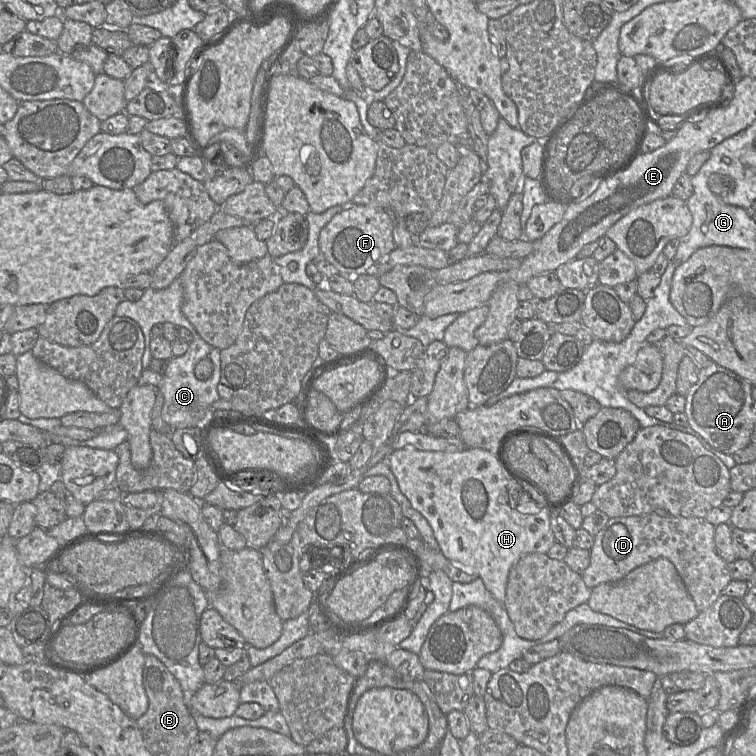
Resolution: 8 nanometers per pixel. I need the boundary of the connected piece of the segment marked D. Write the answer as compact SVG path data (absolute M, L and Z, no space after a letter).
M648 514L611 518L595 535L590 551L590 564L582 573L589 588L617 581L633 569L659 558L672 562L699 612L710 607L733 578L729 564L716 551L715 528L705 518L660 516Z

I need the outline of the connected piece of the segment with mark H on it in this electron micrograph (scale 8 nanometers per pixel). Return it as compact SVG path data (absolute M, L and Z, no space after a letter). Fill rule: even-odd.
M408 446L394 450L388 458L388 465L401 493L429 523L442 554L453 564L474 569L486 589L501 603L505 600L511 568L530 553L547 554L556 543L548 509L522 514L510 507L512 496L509 500L509 482L518 480L505 470L495 453L493 455L479 448L468 448L461 452L429 452Z

